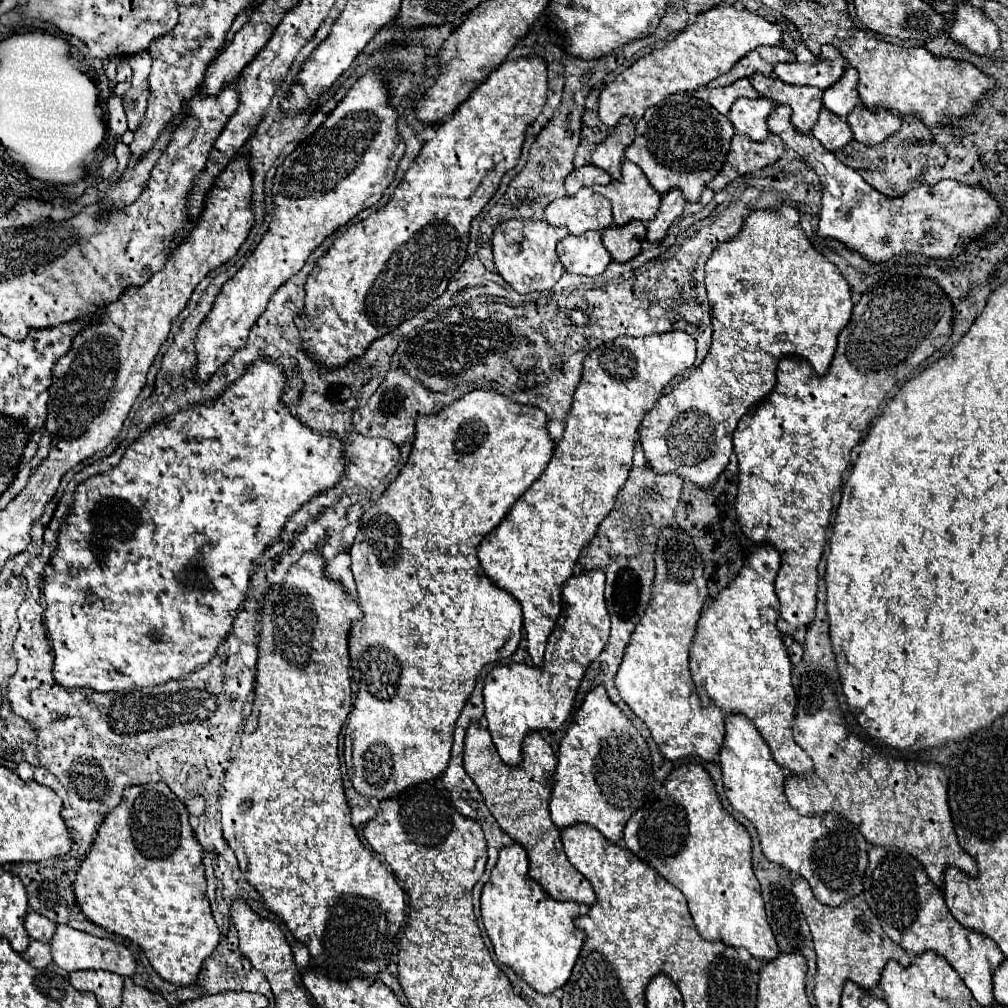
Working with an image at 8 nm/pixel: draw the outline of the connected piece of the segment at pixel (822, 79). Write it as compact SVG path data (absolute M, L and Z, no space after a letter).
M823 46L815 62L791 62L775 66L777 78L793 86L815 86L819 90L831 88L845 72L847 60L835 46Z

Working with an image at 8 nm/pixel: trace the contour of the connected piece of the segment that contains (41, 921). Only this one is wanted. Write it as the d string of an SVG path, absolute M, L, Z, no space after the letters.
M31 912L25 918L25 930L27 930L27 934L33 940L49 942L51 936L53 936L53 932L55 932L55 924L49 918L45 918L45 916L37 914L37 912Z

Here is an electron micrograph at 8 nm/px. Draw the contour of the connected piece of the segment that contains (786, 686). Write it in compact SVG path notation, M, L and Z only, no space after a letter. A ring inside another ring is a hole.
M759 546L759 548L753 548L753 550L749 552L747 562L743 564L743 572L739 572L739 576L735 578L735 582L733 582L731 586L727 586L715 600L711 600L711 602L709 602L709 608L705 608L705 610L701 612L701 618L699 618L699 624L697 624L697 634L695 634L693 646L691 646L691 664L689 664L689 666L691 666L693 682L695 682L695 686L697 686L697 694L701 696L701 700L703 700L705 704L707 704L707 702L709 702L709 704L715 704L715 706L719 706L725 714L743 714L745 718L749 718L749 720L755 724L755 728L759 730L759 734L763 736L763 740L767 742L773 760L775 760L787 774L791 774L791 776L801 776L801 772L805 772L805 770L811 768L811 758L795 744L795 740L793 740L793 730L791 730L793 718L795 718L795 708L797 708L797 694L795 694L795 688L793 688L793 684L791 684L791 660L789 660L789 654L787 654L787 650L785 650L785 646L783 646L783 638L781 638L781 634L779 634L777 628L775 628L777 616L779 616L779 598L777 598L777 594L775 594L775 574L777 574L777 572L779 572L779 552L777 552L773 546Z

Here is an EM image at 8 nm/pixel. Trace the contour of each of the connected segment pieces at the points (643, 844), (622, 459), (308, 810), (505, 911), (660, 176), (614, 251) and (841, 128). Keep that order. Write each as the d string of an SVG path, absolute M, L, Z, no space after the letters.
M699 764L675 768L663 782L663 790L667 790L663 798L637 810L627 822L623 836L627 850L683 892L705 940L745 948L753 958L773 962L779 948L765 918L761 886L751 868L747 830L725 812L711 776Z
M679 330L667 334L653 334L647 338L623 336L593 350L585 360L585 370L579 386L575 388L571 412L567 416L565 434L563 440L555 446L551 462L547 464L539 480L535 480L533 486L515 502L507 518L477 546L477 556L487 578L495 582L495 586L515 596L523 608L523 628L527 634L527 650L531 654L533 666L543 666L545 646L553 628L557 626L557 618L561 612L563 584L573 576L573 568L581 550L595 538L599 524L615 506L617 492L629 476L637 430L643 416L661 398L663 388L675 376L681 376L685 370L693 368L693 364L695 340Z
M305 552L289 570L285 584L279 590L269 590L265 596L265 606L261 610L261 640L259 640L259 660L257 660L257 686L255 686L255 710L259 710L259 724L255 732L245 732L241 734L241 746L237 750L237 756L231 762L231 768L225 772L223 780L223 796L221 796L221 824L223 824L223 836L229 848L237 856L239 870L243 872L245 880L261 894L261 904L277 914L295 940L307 946L313 966L319 974L333 978L333 980L349 980L355 976L369 978L375 982L379 972L387 966L391 966L391 958L399 950L399 938L401 930L405 926L405 892L399 886L397 878L393 876L391 870L383 866L375 858L375 854L363 846L359 840L355 828L351 826L351 808L347 804L345 792L343 792L343 782L341 782L341 766L339 766L339 756L337 756L337 740L339 732L343 728L345 718L351 712L351 680L349 680L349 634L353 622L363 618L363 612L355 600L351 600L343 588L339 588L337 582L331 582L325 578L325 564L323 558L315 552Z
M513 844L513 846L505 846L499 852L497 866L493 868L489 882L483 886L481 892L481 918L485 924L485 932L491 938L497 960L511 966L515 974L523 978L539 994L553 994L569 980L569 974L585 944L585 934L573 924L577 916L579 916L579 904L557 902L549 898L547 892L535 880L529 878L529 860L523 846Z
M675 94L645 110L645 116L637 122L637 136L625 150L625 158L645 172L661 196L671 188L681 188L685 200L697 204L707 182L721 172L733 136L735 128L727 116L691 94Z
M635 220L627 226L607 228L603 232L603 244L615 262L629 262L641 252L641 242L645 240L645 226L643 222Z
M821 110L819 114L819 122L815 124L815 130L811 132L827 150L835 152L845 148L851 140L853 140L853 132L847 126L845 120L841 120L839 116L831 114L829 110Z

